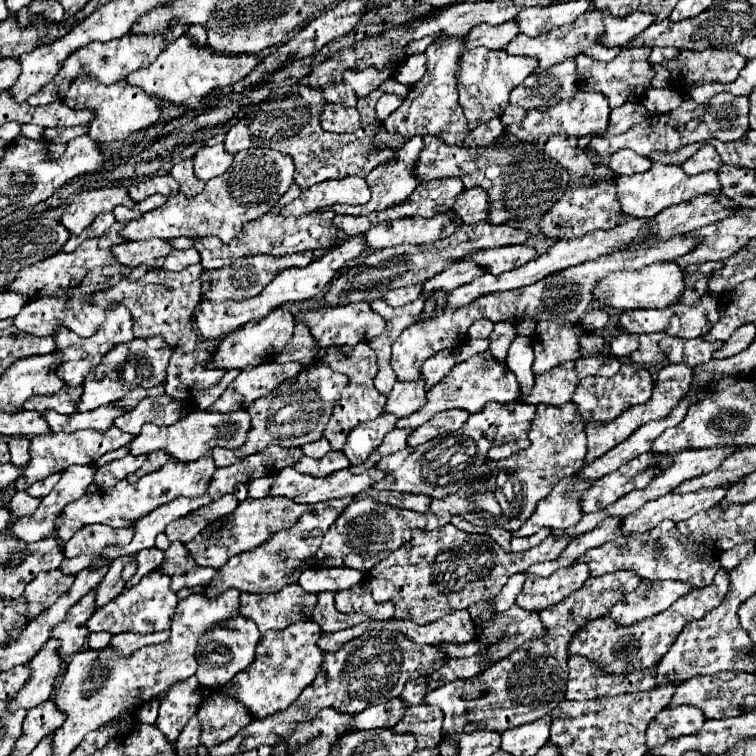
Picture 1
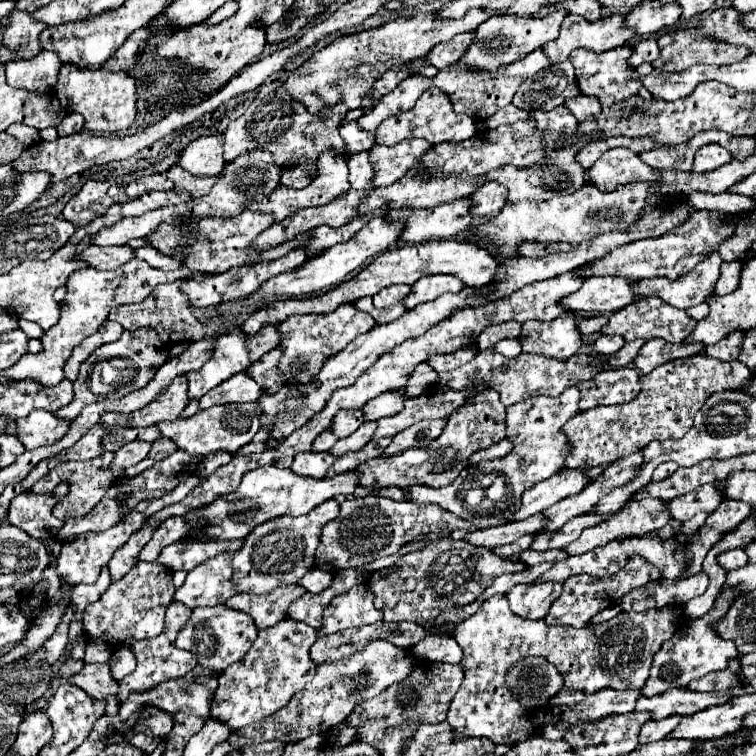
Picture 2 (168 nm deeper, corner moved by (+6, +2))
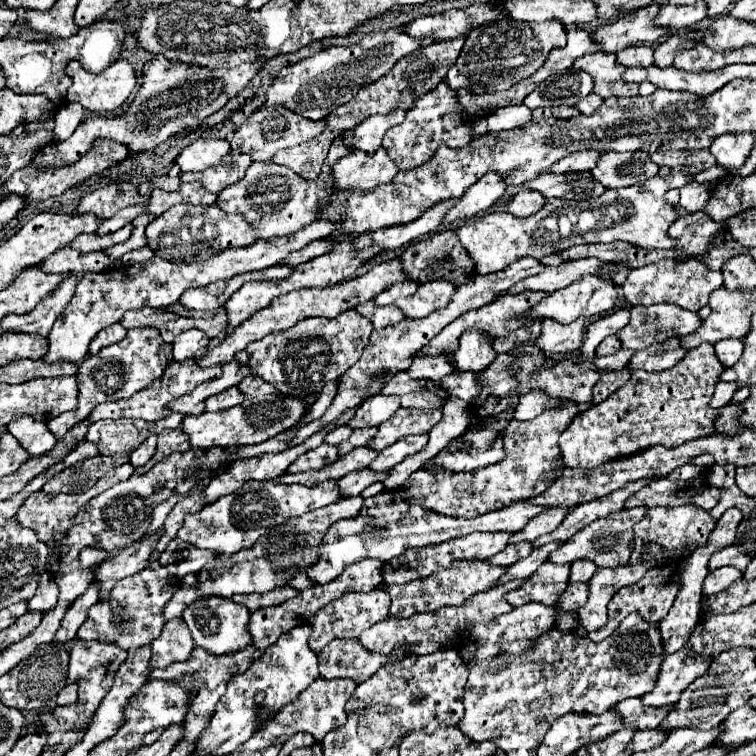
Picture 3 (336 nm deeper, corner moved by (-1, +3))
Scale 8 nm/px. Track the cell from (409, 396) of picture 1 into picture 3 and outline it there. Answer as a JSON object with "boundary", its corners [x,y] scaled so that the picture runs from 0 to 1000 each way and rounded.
{"boundary":[[[491,524],[491,529],[483,529],[480,537],[472,540],[470,550],[464,553],[464,566],[483,566],[483,563],[501,563],[509,556],[515,556],[522,542],[528,540],[528,524]]]}

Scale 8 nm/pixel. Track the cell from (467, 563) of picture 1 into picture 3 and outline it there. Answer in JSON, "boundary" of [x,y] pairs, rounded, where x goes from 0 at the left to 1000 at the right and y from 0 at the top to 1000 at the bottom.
{"boundary":[[[607,741],[607,746],[597,746],[597,751],[581,751],[581,757],[573,757],[565,762],[565,767],[546,767],[544,772],[533,775],[509,775],[509,783],[517,788],[515,812],[522,817],[538,817],[549,810],[575,810],[586,802],[615,799],[620,788],[657,775],[665,754],[668,751],[657,751],[647,741]]]}

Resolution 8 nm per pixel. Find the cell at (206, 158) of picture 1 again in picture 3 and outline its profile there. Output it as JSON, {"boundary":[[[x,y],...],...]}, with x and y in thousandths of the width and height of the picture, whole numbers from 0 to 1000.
{"boundary":[[[292,183],[261,185],[250,190],[234,209],[239,228],[269,228],[290,217],[290,212],[303,201],[303,188]]]}

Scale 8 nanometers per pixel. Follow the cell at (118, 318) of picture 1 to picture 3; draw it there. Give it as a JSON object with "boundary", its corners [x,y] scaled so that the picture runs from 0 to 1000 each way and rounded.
{"boundary":[[[155,426],[155,429],[147,429],[147,431],[142,431],[142,434],[136,434],[136,437],[120,450],[115,471],[126,471],[134,460],[147,458],[147,455],[152,455],[152,452],[160,452],[160,450],[165,447],[165,442],[168,442],[168,437],[165,437],[157,426]]]}

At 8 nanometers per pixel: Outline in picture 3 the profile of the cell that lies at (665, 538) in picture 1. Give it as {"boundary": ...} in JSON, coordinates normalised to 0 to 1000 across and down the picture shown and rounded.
{"boundary":[[[724,741],[689,778],[671,786],[671,796],[679,802],[689,802],[694,796],[734,799],[753,772],[753,759],[753,746],[729,746]]]}

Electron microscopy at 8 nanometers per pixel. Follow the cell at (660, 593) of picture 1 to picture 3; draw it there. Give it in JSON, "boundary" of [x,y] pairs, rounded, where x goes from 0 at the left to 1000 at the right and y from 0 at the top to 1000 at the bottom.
{"boundary":[[[956,749],[948,754],[940,754],[930,770],[930,788],[940,788],[948,783],[956,783],[959,778],[964,778],[972,767],[978,767],[983,762],[983,757],[978,757],[975,751],[967,749]]]}

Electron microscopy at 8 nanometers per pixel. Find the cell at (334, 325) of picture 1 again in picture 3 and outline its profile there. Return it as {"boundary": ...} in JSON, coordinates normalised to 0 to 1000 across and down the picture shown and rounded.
{"boundary":[[[464,407],[446,421],[406,421],[382,437],[351,444],[319,463],[313,476],[329,481],[335,495],[343,495],[351,505],[361,508],[380,524],[414,521],[425,519],[433,505],[451,500],[475,476],[491,439],[491,423]]]}

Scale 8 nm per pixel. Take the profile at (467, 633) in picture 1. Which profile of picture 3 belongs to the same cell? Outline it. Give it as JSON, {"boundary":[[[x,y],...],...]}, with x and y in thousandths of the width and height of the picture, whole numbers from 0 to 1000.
{"boundary":[[[472,844],[438,847],[438,852],[433,852],[433,857],[427,857],[422,862],[422,889],[433,899],[438,899],[438,897],[467,897],[472,905],[478,905],[480,899],[493,894],[501,884],[522,881],[536,868],[538,868],[538,857],[522,857],[522,862],[517,862],[517,868],[496,868],[493,862],[485,862],[485,857],[480,857]]]}

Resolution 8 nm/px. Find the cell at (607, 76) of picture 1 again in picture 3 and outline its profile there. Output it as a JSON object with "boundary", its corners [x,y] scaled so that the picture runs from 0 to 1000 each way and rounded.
{"boundary":[[[798,69],[774,71],[774,74],[763,77],[758,87],[763,93],[774,93],[776,98],[782,98],[782,103],[787,108],[784,122],[792,124],[795,130],[840,127],[845,119],[843,111],[829,111],[824,106],[827,87],[821,87],[813,79],[813,71],[798,71]]]}

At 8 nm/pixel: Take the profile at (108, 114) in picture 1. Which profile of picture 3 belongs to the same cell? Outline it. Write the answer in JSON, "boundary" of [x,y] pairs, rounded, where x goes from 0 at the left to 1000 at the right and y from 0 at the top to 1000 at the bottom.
{"boundary":[[[168,79],[149,82],[134,98],[120,98],[104,82],[91,82],[89,90],[86,90],[86,95],[97,106],[97,111],[94,111],[91,122],[89,122],[89,135],[104,135],[112,146],[118,146],[123,151],[131,151],[131,153],[152,151],[165,138],[165,132],[173,127],[179,111],[181,111],[176,87]]]}

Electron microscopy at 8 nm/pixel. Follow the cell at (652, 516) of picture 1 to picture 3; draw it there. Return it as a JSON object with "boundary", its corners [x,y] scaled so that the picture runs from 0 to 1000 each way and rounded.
{"boundary":[[[845,669],[845,672],[827,672],[816,680],[808,680],[803,685],[795,685],[795,688],[787,688],[782,690],[776,698],[766,701],[755,714],[745,717],[734,730],[729,730],[729,743],[734,746],[755,746],[766,738],[776,738],[776,741],[784,741],[792,751],[795,749],[803,749],[803,751],[811,751],[816,746],[829,746],[832,735],[835,735],[835,728],[832,728],[832,717],[835,717],[835,701],[837,701],[837,693],[845,690],[848,685],[853,683],[853,672]]]}

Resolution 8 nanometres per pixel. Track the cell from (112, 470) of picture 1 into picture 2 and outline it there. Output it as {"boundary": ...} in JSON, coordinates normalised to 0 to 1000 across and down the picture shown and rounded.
{"boundary":[[[175,583],[175,586],[164,589],[164,591],[153,599],[153,604],[151,604],[151,610],[148,610],[148,626],[153,628],[153,620],[169,620],[169,618],[185,612],[185,610],[196,602],[198,589],[201,589],[201,586],[196,586],[196,583]]]}

